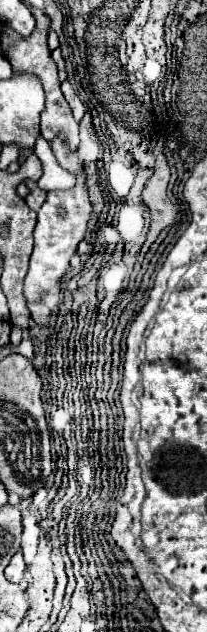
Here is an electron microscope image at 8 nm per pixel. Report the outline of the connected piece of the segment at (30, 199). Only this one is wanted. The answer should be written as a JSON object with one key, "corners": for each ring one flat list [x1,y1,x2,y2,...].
{"corners":[[26,179,24,180,24,183,30,189,30,193,25,198,25,201,30,209,38,212,46,200,47,193,38,187,37,182]]}

